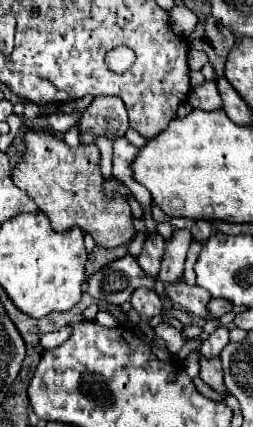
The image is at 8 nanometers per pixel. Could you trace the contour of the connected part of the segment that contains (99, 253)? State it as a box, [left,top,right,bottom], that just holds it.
[86,246,128,276]

